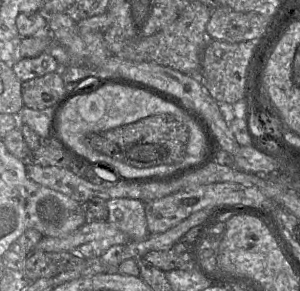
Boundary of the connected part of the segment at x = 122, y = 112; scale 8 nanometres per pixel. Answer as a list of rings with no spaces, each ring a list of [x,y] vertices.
[[[109,84],[90,93],[81,94],[69,100],[59,112],[59,119],[55,127],[55,132],[63,142],[65,148],[73,153],[73,158],[75,155],[80,155],[88,159],[91,164],[107,164],[116,170],[121,179],[122,177],[135,177],[153,172],[154,167],[133,167],[109,155],[95,151],[88,146],[88,134],[107,131],[119,126],[134,123],[151,115],[164,113],[169,113],[177,118],[182,118],[182,121],[189,130],[186,155],[201,158],[205,147],[204,136],[200,127],[188,115],[180,111],[173,104],[167,103],[148,92],[118,84]]]

